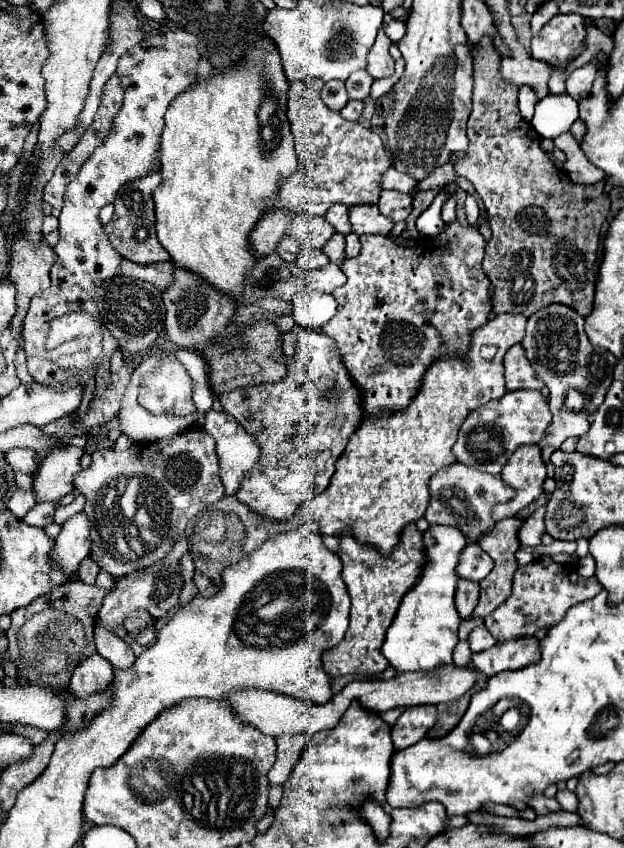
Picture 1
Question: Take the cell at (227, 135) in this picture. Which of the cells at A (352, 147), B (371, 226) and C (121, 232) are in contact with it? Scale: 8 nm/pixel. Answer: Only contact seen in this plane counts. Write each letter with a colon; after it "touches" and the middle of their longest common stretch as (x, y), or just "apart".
A: touches (294, 146)
B: apart
C: touches (155, 226)

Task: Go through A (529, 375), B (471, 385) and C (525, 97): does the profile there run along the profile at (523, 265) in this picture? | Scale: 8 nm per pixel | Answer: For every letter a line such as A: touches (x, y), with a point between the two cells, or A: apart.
A: apart
B: touches (510, 313)
C: touches (518, 107)

